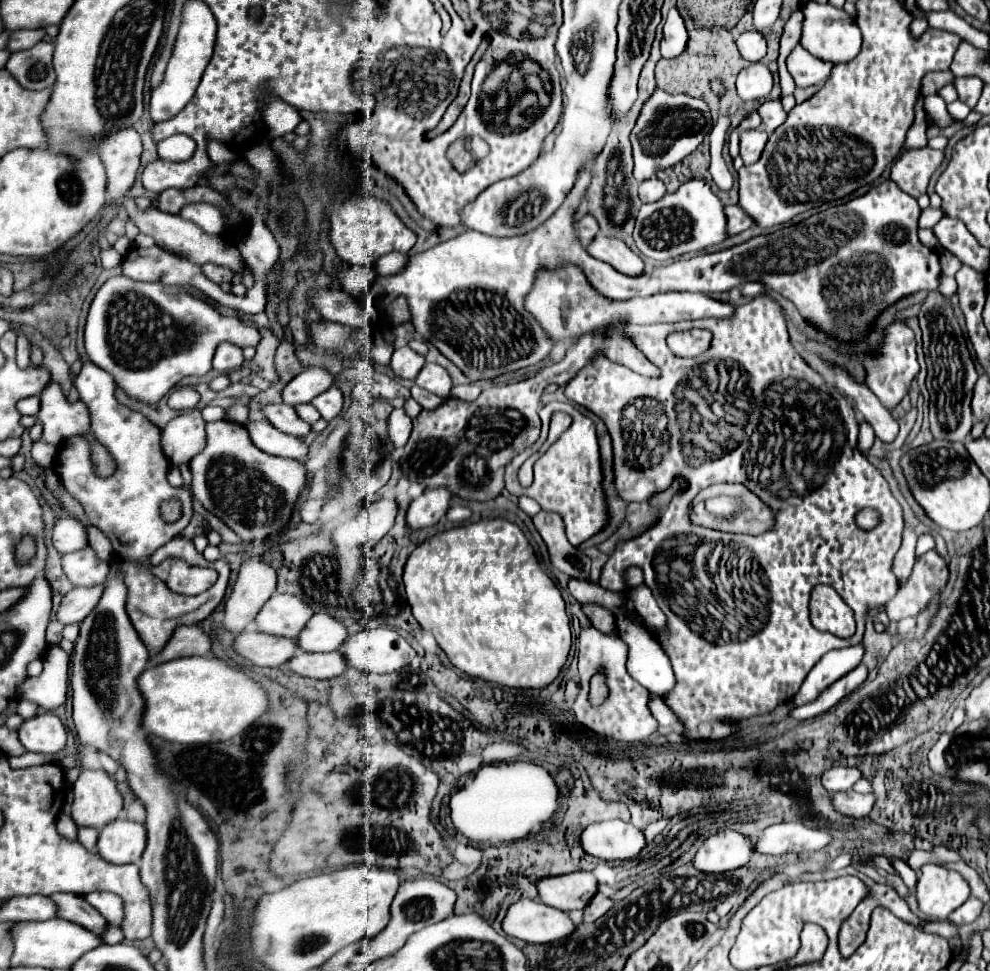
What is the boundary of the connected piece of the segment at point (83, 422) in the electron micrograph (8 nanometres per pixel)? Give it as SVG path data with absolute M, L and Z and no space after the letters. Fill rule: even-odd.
M49 382L41 392L41 410L37 418L43 424L43 440L59 446L65 438L85 436L89 430L89 412L83 402L69 404L61 386Z

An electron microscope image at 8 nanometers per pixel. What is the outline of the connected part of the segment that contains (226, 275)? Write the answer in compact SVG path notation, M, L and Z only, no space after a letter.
M203 264L201 270L205 272L205 276L217 284L221 282L231 282L231 278L235 276L233 272L229 272L229 268L223 268L223 266L215 266L215 264Z

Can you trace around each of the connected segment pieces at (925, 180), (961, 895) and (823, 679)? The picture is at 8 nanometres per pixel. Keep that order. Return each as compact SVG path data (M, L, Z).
M925 146L903 150L891 166L891 180L909 196L919 198L927 192L931 174L943 164L945 152Z
M925 864L917 882L917 900L923 914L935 920L945 920L957 906L965 904L971 890L967 880L937 864Z
M861 643L856 646L849 646L849 648L843 648L843 650L827 652L819 660L819 664L813 666L809 676L805 678L801 690L795 696L795 704L801 706L805 702L815 700L827 686L831 686L835 680L839 680L841 676L845 676L847 672L857 668L864 653L864 647Z

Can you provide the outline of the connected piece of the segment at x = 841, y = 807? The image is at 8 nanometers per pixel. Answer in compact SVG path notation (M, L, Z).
M853 790L833 794L833 806L845 816L867 816L875 804L875 794L857 794Z

